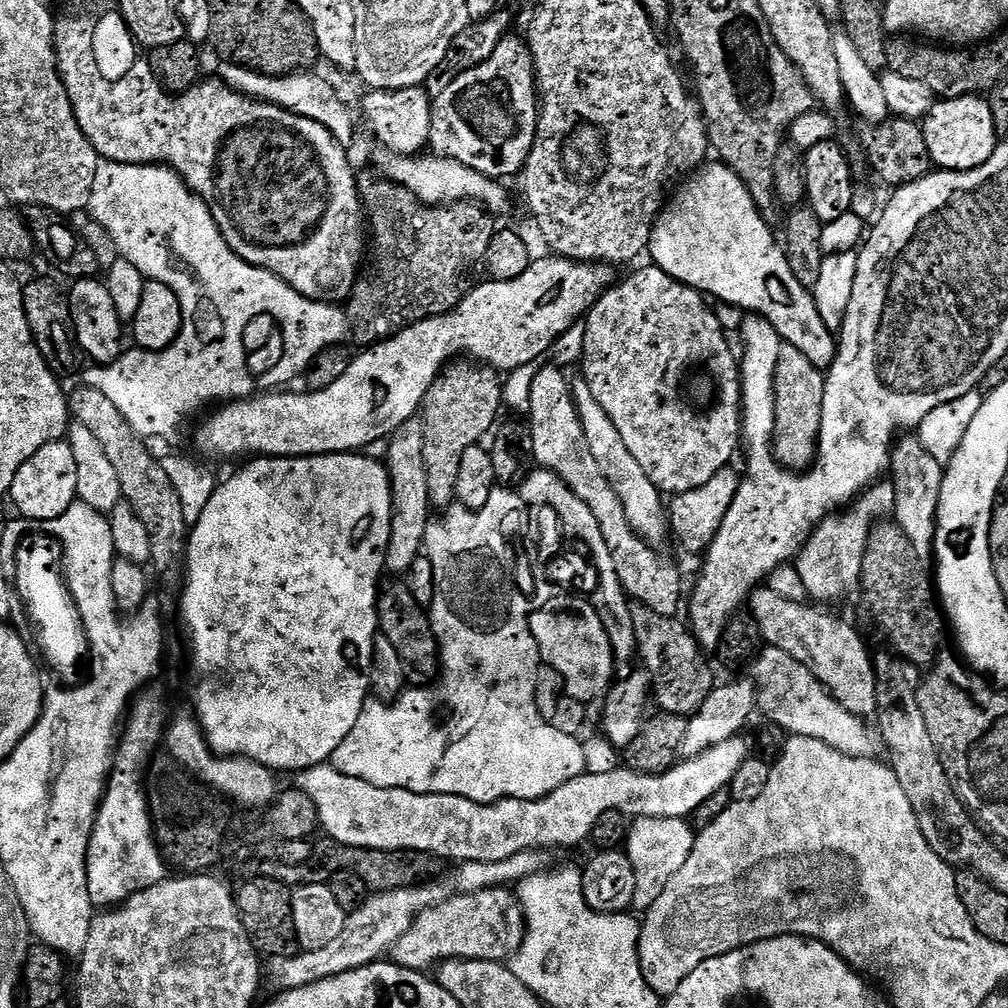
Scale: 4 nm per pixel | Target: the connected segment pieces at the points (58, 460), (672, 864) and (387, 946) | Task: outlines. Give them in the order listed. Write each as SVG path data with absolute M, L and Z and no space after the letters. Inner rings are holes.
M67 442L42 446L34 458L30 458L18 470L12 483L10 500L28 520L57 520L71 504L77 503L78 466L74 463L72 447Z
M642 816L631 821L626 841L626 851L630 862L634 866L634 898L632 908L637 913L643 914L648 911L662 890L666 890L666 882L682 870L686 864L686 858L690 858L690 850L694 846L697 833L692 832L688 825L689 821L684 818L650 818Z
M539 848L512 850L509 856L501 860L468 860L457 868L445 871L435 877L434 882L417 884L415 888L403 888L393 892L378 892L369 895L360 909L348 913L346 926L342 926L342 934L332 939L328 945L318 950L297 951L277 959L272 968L276 976L277 989L287 990L301 988L314 982L322 982L326 978L334 978L338 974L346 974L350 970L358 970L367 964L375 964L383 954L391 953L393 946L410 930L410 926L428 908L446 902L462 894L474 894L487 888L503 888L519 885L521 880L530 878L539 872L547 872L553 867L553 853Z

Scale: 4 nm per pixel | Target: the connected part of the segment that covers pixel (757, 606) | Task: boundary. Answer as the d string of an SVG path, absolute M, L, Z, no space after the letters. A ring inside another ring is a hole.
M761 586L753 591L748 603L749 613L758 622L759 632L764 636L765 645L782 650L798 662L802 662L802 666L806 666L806 670L810 670L810 674L814 674L814 678L818 678L818 682L822 682L822 686L828 688L828 693L839 704L846 706L850 714L861 718L875 717L876 674L873 664L874 656L872 652L868 653L867 642L860 637L859 630L851 628L846 621L839 620L838 617L831 616L828 612L819 612L816 608L808 607L807 603L796 603L783 598L767 586Z

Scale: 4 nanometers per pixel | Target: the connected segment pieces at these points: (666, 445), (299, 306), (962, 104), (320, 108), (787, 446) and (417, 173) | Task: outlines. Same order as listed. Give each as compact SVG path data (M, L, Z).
M649 266L640 268L633 276L628 276L624 281L613 283L612 287L592 305L586 320L585 349L588 353L583 361L586 379L592 392L598 398L602 410L610 414L610 422L618 426L618 434L622 434L622 442L638 458L638 466L646 470L650 482L664 494L679 494L689 492L698 486L706 486L714 474L733 463L732 455L742 448L742 389L740 387L740 360L732 353L728 345L728 336L722 332L720 320L708 309L709 301L693 288L688 288L682 281L668 276L660 268Z
M101 162L96 171L96 178L94 180L94 186L92 187L92 197L88 203L87 211L91 212L93 218L98 221L98 223L102 226L106 226L110 238L114 238L116 248L120 251L121 257L124 257L128 262L132 262L134 266L141 271L145 281L164 283L166 286L172 288L174 294L176 294L180 300L182 329L172 345L159 352L141 348L133 348L134 350L127 349L111 364L93 365L90 367L92 369L84 376L83 383L87 387L99 390L102 394L106 395L106 398L110 399L110 402L112 402L118 410L122 411L123 417L130 423L131 428L144 439L154 440L154 438L160 438L162 440L170 440L181 432L182 426L192 415L208 404L216 400L220 401L214 403L244 400L255 393L256 388L254 388L254 383L256 383L256 378L249 370L247 361L248 353L245 350L244 344L244 331L255 316L272 316L276 319L277 325L284 326L284 324L288 324L288 330L286 329L287 344L285 346L285 356L282 358L282 362L278 363L278 366L275 366L274 370L270 370L270 372L262 378L262 384L265 384L263 387L268 390L276 390L281 386L291 385L288 383L290 383L291 380L298 379L299 376L301 379L301 377L307 373L308 368L312 365L312 361L315 360L318 353L327 348L339 345L341 341L343 341L340 339L346 334L349 335L350 317L343 307L337 306L332 302L306 298L299 290L290 287L282 277L274 275L270 270L259 268L253 264L248 264L245 260L241 260L240 255L230 247L226 242L226 238L221 234L220 228L212 217L212 212L208 209L206 201L196 195L196 193L189 188L184 178L177 174L171 166L162 164L113 164L111 162Z
M959 96L953 100L937 99L922 121L926 150L933 165L945 172L965 172L982 166L998 147L994 118L987 99Z
M228 66L222 73L223 79L230 82L231 87L245 96L255 96L261 100L268 100L279 108L289 108L299 116L310 118L322 126L326 126L342 146L348 146L352 140L352 112L344 105L344 100L316 74L293 74L291 76L262 76L251 70L239 66Z
M783 343L780 347L776 354L776 376L773 384L776 428L774 455L785 468L800 472L810 468L818 455L825 375L794 346Z
M380 150L376 160L380 163L379 171L387 179L413 192L423 204L443 206L460 201L475 201L492 214L504 212L508 208L508 192L500 185L503 183L499 179L484 176L478 170L470 170L457 160L447 160L445 156L435 154L396 155L387 150Z

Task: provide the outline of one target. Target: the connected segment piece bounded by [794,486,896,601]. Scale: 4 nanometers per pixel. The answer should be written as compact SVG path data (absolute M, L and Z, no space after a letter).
M873 486L863 493L851 507L841 511L844 512L841 516L836 516L837 514L825 516L812 531L812 537L800 549L794 565L813 601L840 600L843 596L850 595L855 588L857 591L861 587L862 558L866 554L866 546L874 522L887 517L884 515L887 512L889 515L896 506L895 488L891 486L885 488L883 492L880 486Z

